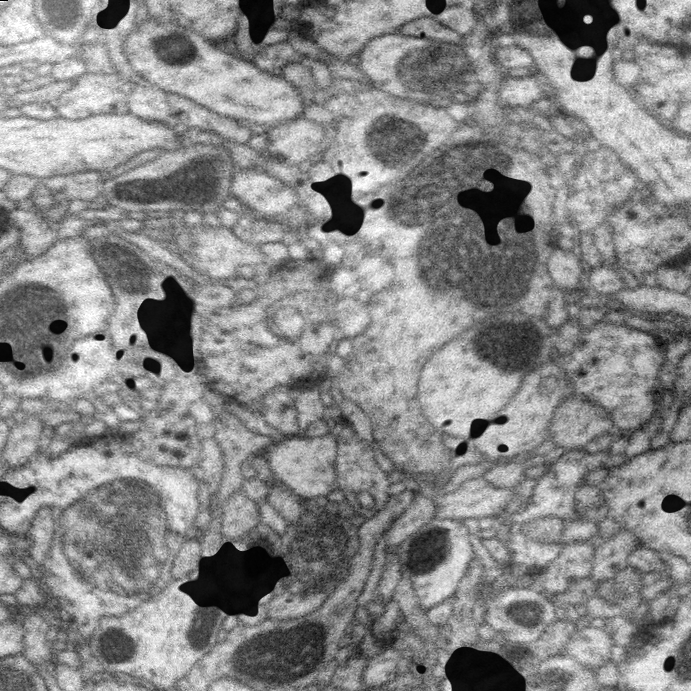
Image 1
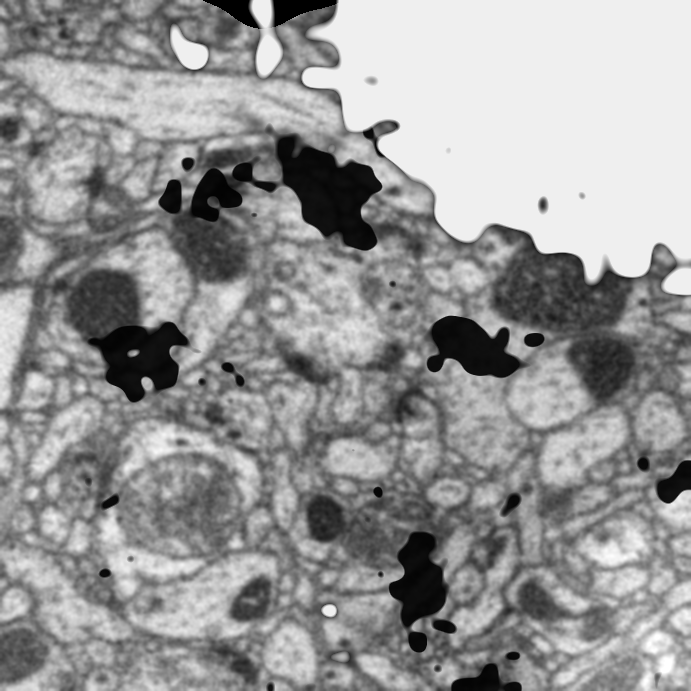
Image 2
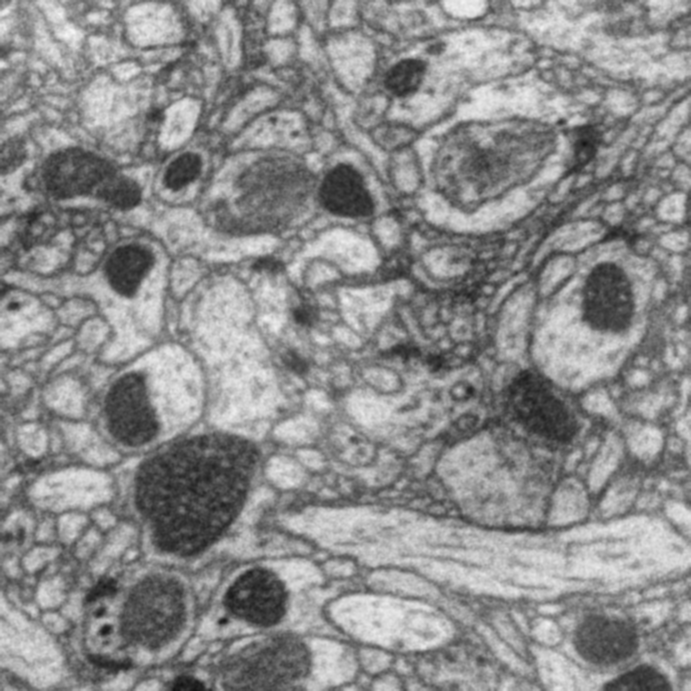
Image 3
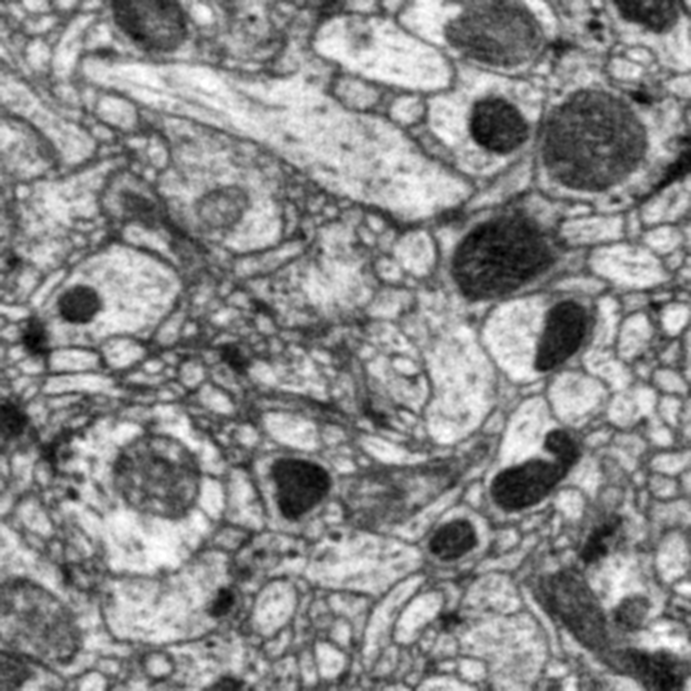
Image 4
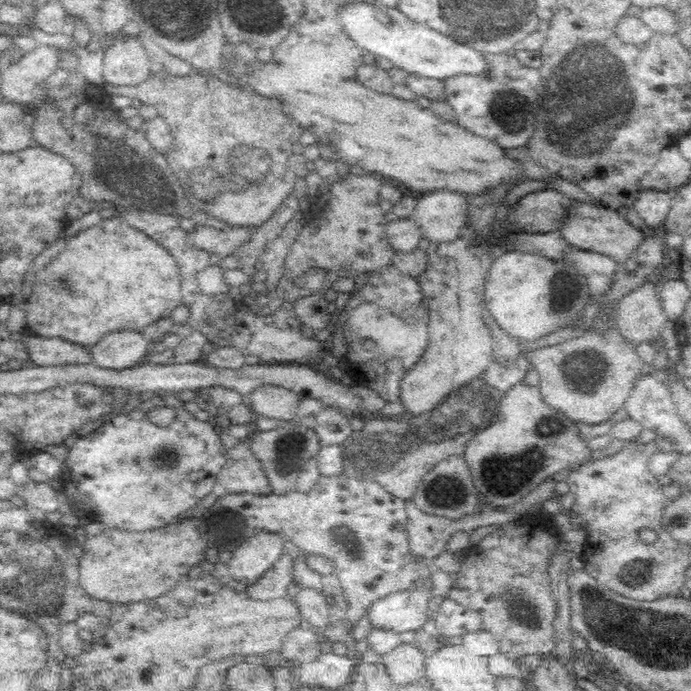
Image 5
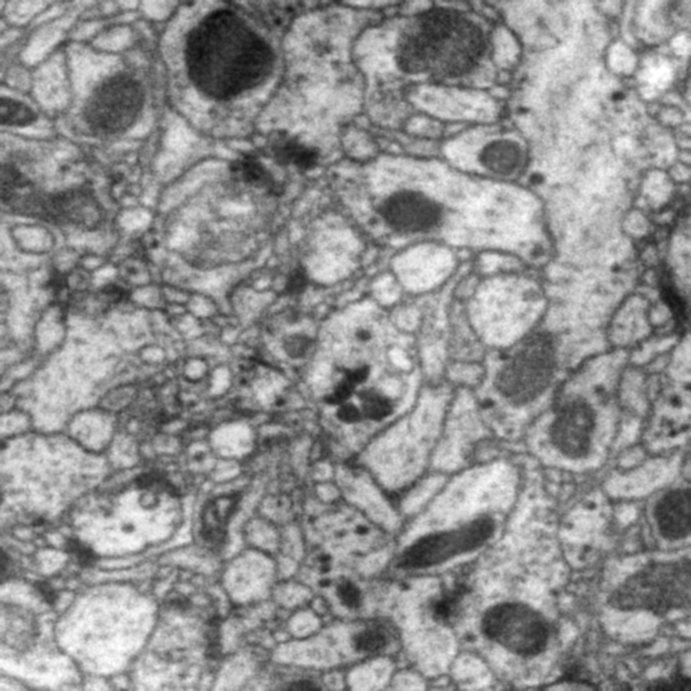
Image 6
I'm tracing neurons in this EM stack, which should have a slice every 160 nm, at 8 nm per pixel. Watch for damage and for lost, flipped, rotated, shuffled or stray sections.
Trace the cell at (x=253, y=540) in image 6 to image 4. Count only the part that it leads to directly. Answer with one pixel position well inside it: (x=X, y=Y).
(x=245, y=510)

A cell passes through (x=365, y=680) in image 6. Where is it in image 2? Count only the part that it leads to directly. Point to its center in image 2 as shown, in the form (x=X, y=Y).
(x=498, y=556)

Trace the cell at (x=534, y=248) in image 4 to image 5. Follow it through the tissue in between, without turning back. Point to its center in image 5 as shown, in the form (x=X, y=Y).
(x=461, y=347)

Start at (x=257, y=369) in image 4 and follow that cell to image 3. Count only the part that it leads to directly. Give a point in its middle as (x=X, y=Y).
(x=359, y=308)

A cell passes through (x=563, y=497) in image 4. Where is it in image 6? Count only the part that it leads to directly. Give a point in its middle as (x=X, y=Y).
(x=640, y=593)

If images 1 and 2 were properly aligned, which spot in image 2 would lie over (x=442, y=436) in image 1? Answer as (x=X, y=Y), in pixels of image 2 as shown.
(x=522, y=433)

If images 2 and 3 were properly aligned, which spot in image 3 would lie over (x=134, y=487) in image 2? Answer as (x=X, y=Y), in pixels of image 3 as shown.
(x=549, y=157)

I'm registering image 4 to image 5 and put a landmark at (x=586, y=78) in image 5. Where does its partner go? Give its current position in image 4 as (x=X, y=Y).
(x=588, y=111)

